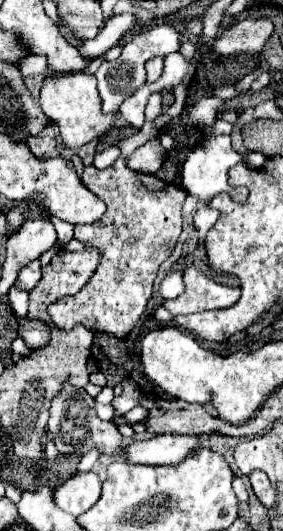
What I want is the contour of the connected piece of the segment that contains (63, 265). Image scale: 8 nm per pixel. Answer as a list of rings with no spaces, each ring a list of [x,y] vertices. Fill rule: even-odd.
[[[83,250],[83,252],[59,252],[53,256],[53,260],[43,266],[43,278],[37,284],[37,288],[29,294],[29,312],[27,318],[37,318],[37,320],[51,320],[47,306],[57,302],[63,296],[73,296],[77,294],[93,276],[95,268],[99,264],[99,252],[97,250]]]

